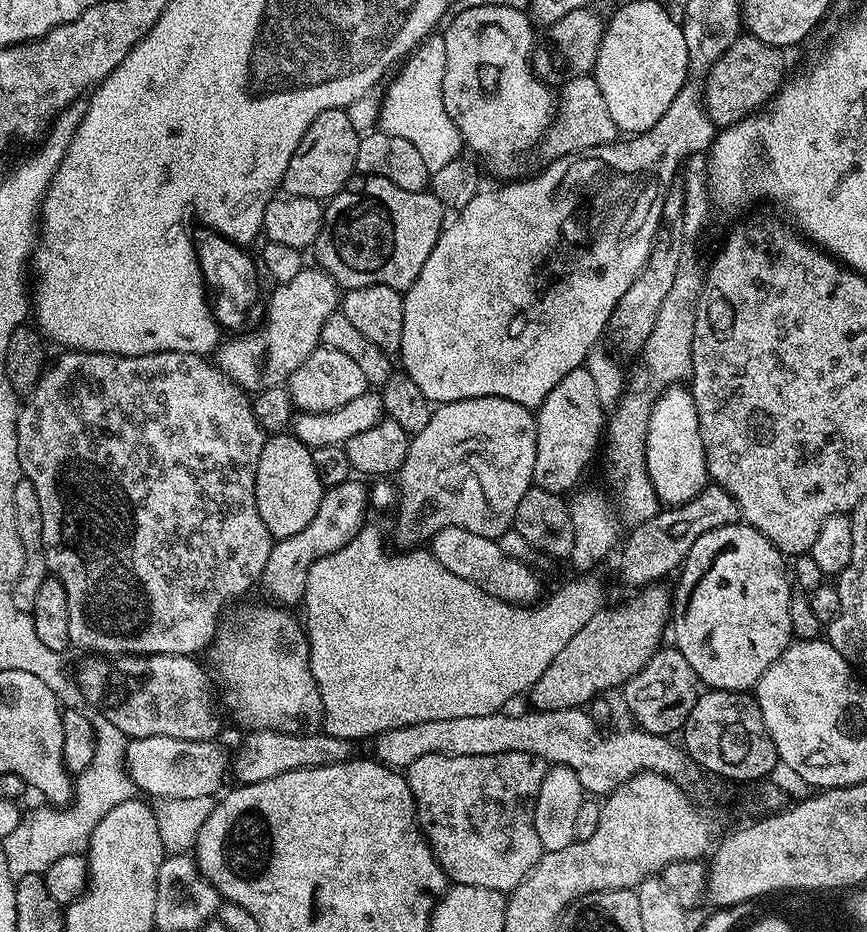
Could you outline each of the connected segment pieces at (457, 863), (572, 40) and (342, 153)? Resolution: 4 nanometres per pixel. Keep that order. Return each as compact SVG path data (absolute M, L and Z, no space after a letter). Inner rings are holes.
M503 752L485 756L443 756L426 754L406 770L406 779L416 803L416 817L420 819L428 844L436 861L452 884L486 886L486 890L509 893L544 855L534 830L534 806L542 778L549 770L547 760L525 752Z
M595 7L570 10L570 14L562 14L558 22L547 25L545 32L548 33L539 37L532 50L532 70L539 80L549 86L559 86L570 82L570 78L589 75L595 69L606 23L605 17L596 11Z
M343 108L324 110L310 122L310 130L306 130L298 150L294 150L294 158L290 158L290 166L286 166L282 188L287 195L327 202L347 188L356 172L361 137L348 115Z

